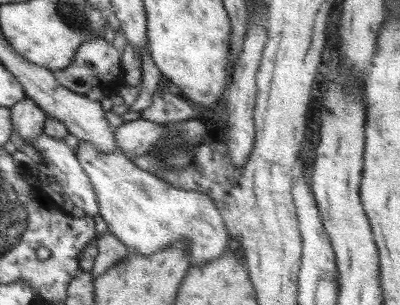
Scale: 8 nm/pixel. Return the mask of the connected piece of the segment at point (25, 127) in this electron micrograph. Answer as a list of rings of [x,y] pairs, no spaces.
[[[24,97],[10,109],[14,130],[25,144],[35,144],[35,138],[43,133],[46,114],[30,97]]]

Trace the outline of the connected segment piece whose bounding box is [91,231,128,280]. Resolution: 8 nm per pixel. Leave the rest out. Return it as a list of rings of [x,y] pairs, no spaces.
[[[108,231],[98,235],[93,244],[97,249],[97,255],[94,257],[94,265],[92,265],[91,270],[94,280],[104,274],[108,267],[122,261],[122,258],[128,254],[127,247]]]

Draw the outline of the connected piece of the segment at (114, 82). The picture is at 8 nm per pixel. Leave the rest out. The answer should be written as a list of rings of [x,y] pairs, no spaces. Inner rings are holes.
[[[98,34],[92,35],[84,44],[78,47],[74,59],[68,67],[60,70],[53,70],[52,74],[60,86],[68,88],[76,94],[86,95],[92,88],[101,88],[107,93],[112,90],[120,89],[126,84],[126,71],[121,64],[121,54],[114,45],[104,39],[104,36],[98,37]]]

